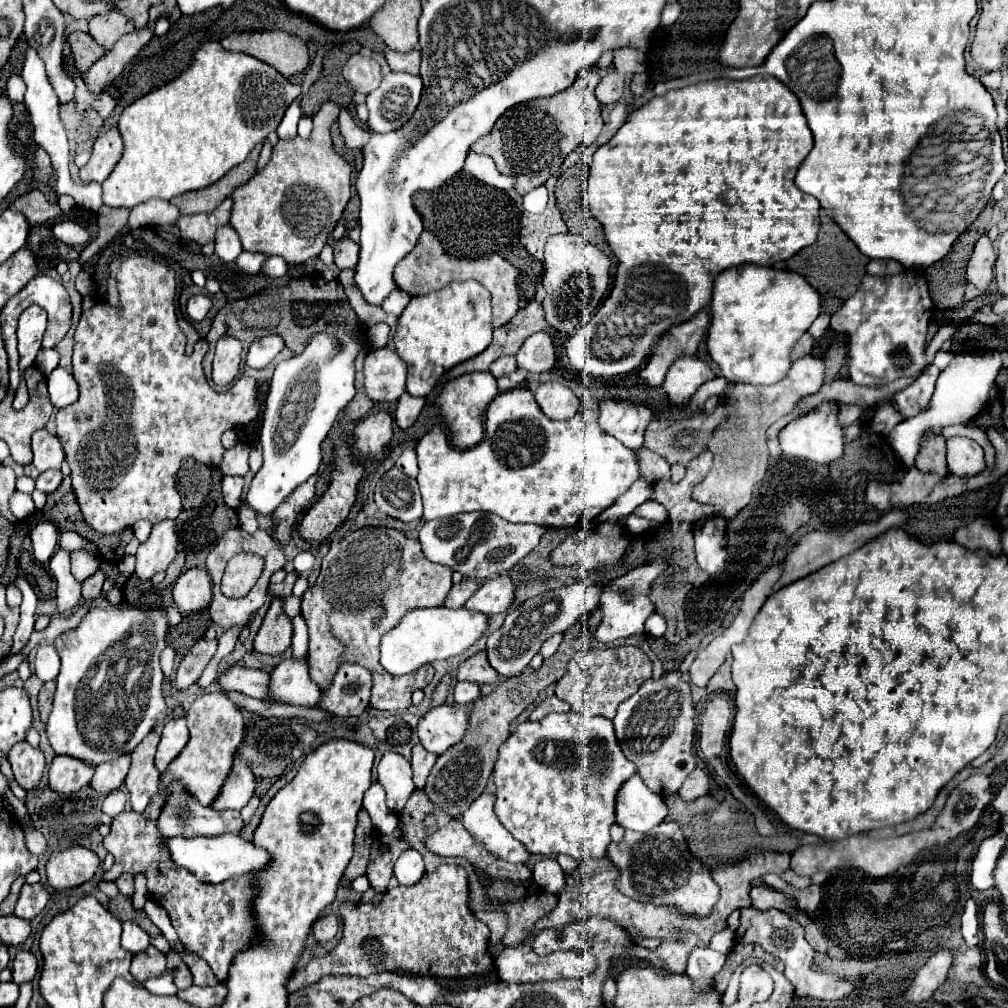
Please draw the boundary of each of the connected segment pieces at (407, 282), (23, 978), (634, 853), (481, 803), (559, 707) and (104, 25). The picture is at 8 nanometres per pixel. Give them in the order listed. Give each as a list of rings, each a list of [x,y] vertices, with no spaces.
[[[423,232],[417,246],[397,264],[393,278],[395,278],[397,288],[401,288],[409,296],[425,296],[425,294],[445,288],[449,282],[457,282],[457,280],[477,280],[479,282],[479,270],[477,270],[477,258],[463,260],[459,264],[453,264],[451,268],[451,256],[441,248],[439,240],[431,232]]]
[[[19,950],[13,960],[13,982],[29,982],[37,974],[37,958],[31,950]]]
[[[663,822],[649,834],[625,830],[621,842],[611,842],[607,858],[619,866],[617,890],[639,902],[673,904],[683,914],[709,916],[719,900],[719,886],[713,882],[711,872],[693,858],[689,846],[675,822]]]
[[[483,792],[479,798],[473,800],[473,804],[461,816],[463,826],[479,842],[483,842],[483,846],[497,858],[503,858],[507,862],[525,864],[531,858],[531,854],[519,840],[511,836],[509,830],[505,830],[505,826],[495,814],[493,804],[495,804],[495,794]]]
[[[549,696],[549,698],[545,698],[545,700],[531,712],[531,720],[541,720],[541,718],[545,718],[547,714],[553,714],[553,712],[569,712],[569,710],[571,710],[571,708],[569,708],[567,702],[559,700],[557,696]]]
[[[111,10],[109,14],[101,14],[101,16],[93,16],[89,20],[89,34],[95,38],[97,44],[101,44],[105,50],[111,50],[113,44],[133,32],[135,26],[131,20],[127,20],[123,14],[119,14],[117,10]]]

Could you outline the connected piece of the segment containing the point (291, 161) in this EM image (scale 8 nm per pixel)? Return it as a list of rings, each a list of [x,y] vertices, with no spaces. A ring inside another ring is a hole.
[[[323,104],[313,116],[313,136],[309,138],[309,142],[305,142],[303,138],[295,138],[289,142],[279,140],[273,148],[269,164],[245,186],[239,186],[233,192],[235,204],[231,212],[231,226],[237,230],[243,250],[261,252],[267,256],[281,256],[287,264],[303,264],[319,256],[351,196],[351,168],[339,154],[335,154],[329,136],[329,126],[337,120],[337,116],[337,104]]]

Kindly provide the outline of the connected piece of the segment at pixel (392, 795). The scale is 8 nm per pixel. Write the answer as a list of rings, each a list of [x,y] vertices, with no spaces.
[[[385,752],[377,766],[377,772],[377,782],[387,792],[387,806],[393,812],[401,812],[415,790],[411,764],[397,752]]]

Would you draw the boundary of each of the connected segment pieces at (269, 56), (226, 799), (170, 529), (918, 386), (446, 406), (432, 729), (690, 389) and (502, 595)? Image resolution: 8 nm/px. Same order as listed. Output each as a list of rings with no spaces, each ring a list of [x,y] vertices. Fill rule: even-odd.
[[[233,32],[221,40],[229,52],[243,52],[261,62],[267,62],[283,76],[299,74],[307,68],[309,52],[301,38],[287,32]],[[291,46],[291,52],[289,52]]]
[[[235,752],[231,772],[229,772],[225,784],[221,786],[221,792],[215,798],[215,802],[211,804],[211,808],[241,810],[249,802],[255,786],[257,786],[257,780],[251,770],[251,764],[247,760],[243,760],[239,752]]]
[[[165,520],[153,526],[151,536],[137,550],[135,576],[141,582],[151,580],[157,572],[165,572],[177,554],[177,524],[175,520]]]
[[[939,350],[935,354],[935,360],[927,366],[927,370],[913,384],[909,384],[907,388],[893,394],[891,402],[903,418],[913,418],[929,408],[935,380],[945,370],[945,366],[949,366],[953,362],[953,358],[955,358],[953,352]]]
[[[473,372],[465,374],[463,378],[455,378],[441,394],[437,396],[435,404],[441,408],[441,416],[445,418],[445,426],[449,426],[449,434],[453,434],[455,446],[477,446],[483,438],[483,414],[489,402],[497,396],[497,382],[491,372]]]
[[[441,704],[431,710],[419,720],[417,734],[425,750],[433,754],[443,754],[449,746],[457,744],[467,728],[469,714],[451,704]]]
[[[685,356],[685,358],[677,358],[669,368],[663,382],[663,390],[667,392],[673,404],[683,404],[691,398],[691,394],[697,392],[701,384],[709,380],[713,380],[711,368],[695,356],[693,358]]]
[[[503,574],[487,580],[477,590],[477,594],[469,598],[465,608],[493,616],[493,614],[505,614],[513,606],[513,600],[515,600],[515,584],[507,574]]]

